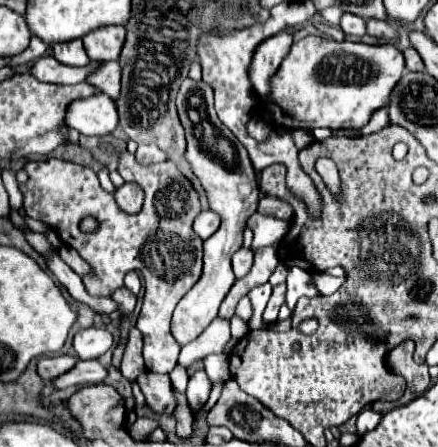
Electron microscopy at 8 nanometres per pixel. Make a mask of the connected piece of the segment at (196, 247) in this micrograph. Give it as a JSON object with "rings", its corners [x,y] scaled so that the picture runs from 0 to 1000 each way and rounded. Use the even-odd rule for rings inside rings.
{"rings":[[[274,340],[269,345],[269,389],[288,407],[320,412],[333,430],[324,470],[306,483],[292,483],[288,474],[274,474],[260,438],[233,425],[224,394],[192,371],[146,362],[132,353],[105,353],[105,358],[64,362],[59,385],[64,385],[64,407],[46,416],[46,430],[55,434],[55,474],[68,488],[82,488],[100,497],[105,506],[114,506],[146,546],[164,550],[215,600],[215,615],[192,622],[203,658],[251,664],[256,653],[281,640],[283,620],[295,606],[324,609],[333,658],[329,658],[324,698],[315,707],[315,738],[329,752],[329,783],[324,783],[329,814],[333,814],[333,828],[342,832],[386,837],[404,817],[413,785],[413,774],[388,747],[388,711],[411,667],[452,631],[461,613],[461,537],[438,515],[438,497],[457,479],[461,465],[457,465],[452,434],[438,421],[434,403],[411,389],[406,371],[393,358],[374,358],[361,367],[320,367],[306,353],[306,345]],[[196,483],[210,483],[224,497],[224,510],[210,523],[183,519],[183,497]]]}

